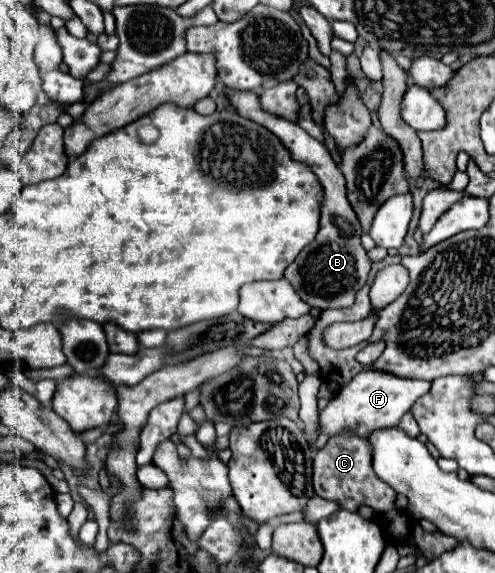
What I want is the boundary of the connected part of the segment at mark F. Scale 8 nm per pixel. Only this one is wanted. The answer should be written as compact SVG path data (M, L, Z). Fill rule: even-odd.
M364 370L356 374L340 392L328 402L328 406L320 412L322 432L338 434L344 430L356 430L362 438L366 438L372 430L392 428L400 422L400 418L410 410L410 406L430 390L426 380L400 378L382 370Z

